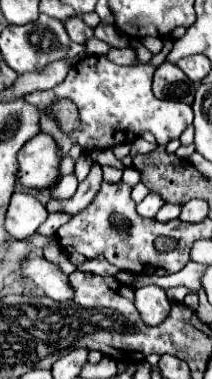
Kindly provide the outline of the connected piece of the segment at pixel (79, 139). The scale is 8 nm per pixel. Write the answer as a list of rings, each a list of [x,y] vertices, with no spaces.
[[[85,56],[83,60],[73,64],[61,84],[51,90],[31,92],[25,96],[25,102],[47,104],[47,100],[55,100],[55,96],[67,96],[75,100],[83,120],[83,128],[79,128],[79,136],[75,136],[75,142],[67,140],[67,136],[59,136],[59,128],[55,128],[55,124],[51,124],[47,116],[41,116],[39,120],[39,130],[53,136],[61,158],[69,154],[73,144],[79,144],[85,154],[91,154],[93,150],[107,150],[119,144],[131,144],[143,132],[151,132],[157,144],[165,146],[169,140],[179,138],[181,132],[192,125],[193,109],[184,102],[163,102],[155,98],[151,90],[153,72],[155,66],[149,62],[137,66],[119,66],[113,64],[107,56]]]

